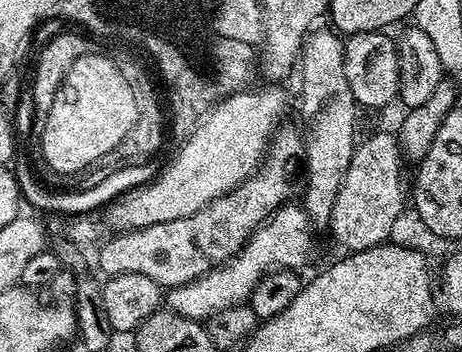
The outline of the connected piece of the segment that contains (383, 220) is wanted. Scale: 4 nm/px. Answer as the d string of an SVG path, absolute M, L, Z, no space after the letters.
M393 130L390 131L378 131L375 135L370 135L366 140L359 142L354 148L352 153L352 165L348 165L348 173L344 173L344 185L340 185L340 193L336 193L336 205L332 209L332 217L330 218L330 225L328 228L329 234L334 234L334 239L340 246L346 247L347 252L351 251L363 251L364 249L372 249L376 245L387 242L391 238L390 235L394 231L394 226L398 223L398 218L402 215L402 210L407 210L408 207L408 179L402 176L402 163L404 164L404 156L402 148L398 145L398 136Z

